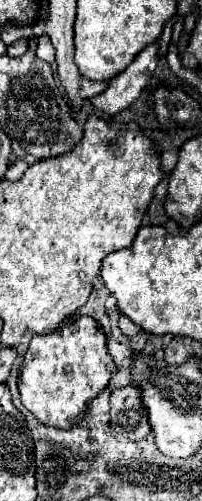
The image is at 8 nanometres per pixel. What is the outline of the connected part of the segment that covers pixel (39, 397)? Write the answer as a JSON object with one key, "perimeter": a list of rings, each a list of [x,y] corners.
{"perimeter":[[[82,316],[72,322],[64,322],[58,330],[50,334],[36,334],[24,354],[24,362],[20,368],[20,400],[22,404],[38,418],[40,424],[54,426],[54,428],[64,428],[68,430],[78,422],[78,418],[86,412],[88,404],[108,386],[110,376],[116,372],[114,360],[106,350],[106,334],[100,328],[100,324],[90,318]]]}

